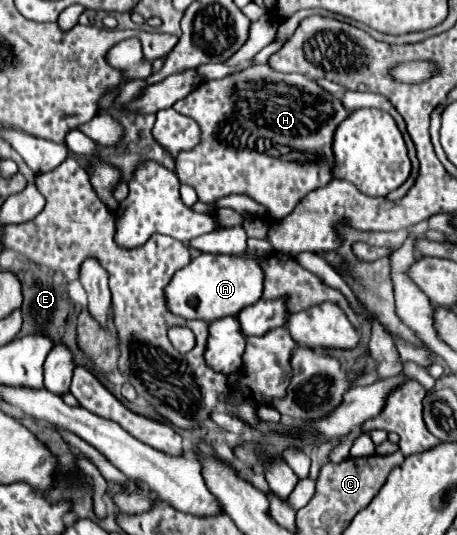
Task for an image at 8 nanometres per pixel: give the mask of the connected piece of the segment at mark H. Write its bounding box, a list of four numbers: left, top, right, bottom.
[174,63,350,221]

